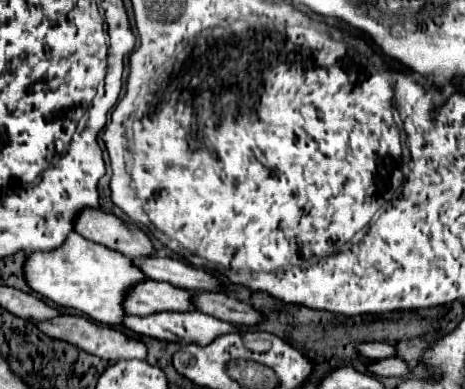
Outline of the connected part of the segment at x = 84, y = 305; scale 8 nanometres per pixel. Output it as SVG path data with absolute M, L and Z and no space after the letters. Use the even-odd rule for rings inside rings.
M77 231L67 235L65 243L59 245L55 251L27 253L23 265L23 277L33 291L53 301L57 307L81 311L91 319L111 327L119 325L125 315L123 311L125 291L131 285L145 279L145 275L137 267L133 267L129 257L103 245L91 243Z

